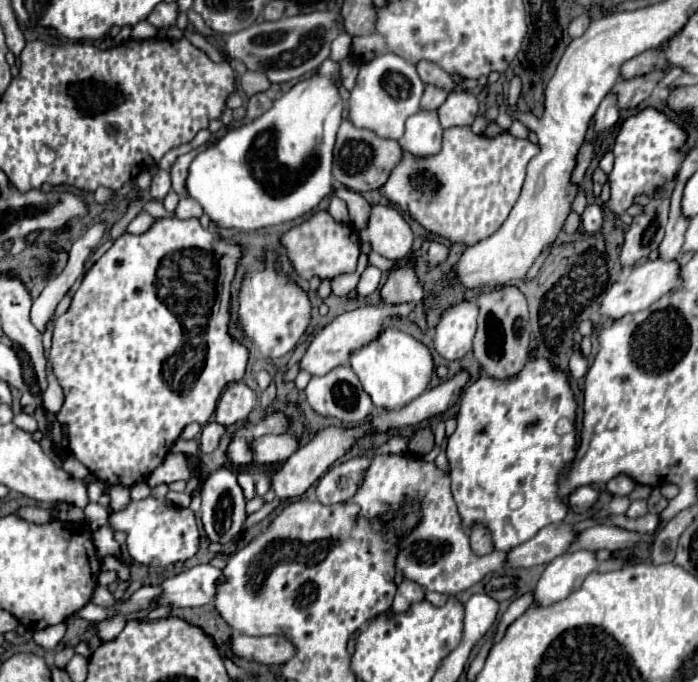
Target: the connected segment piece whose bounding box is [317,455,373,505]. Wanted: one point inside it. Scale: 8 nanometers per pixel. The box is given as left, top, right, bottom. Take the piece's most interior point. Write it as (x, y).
(340, 483)

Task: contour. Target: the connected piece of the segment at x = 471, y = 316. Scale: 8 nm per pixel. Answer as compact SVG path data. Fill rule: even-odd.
M461 301L447 309L435 327L435 349L447 361L461 359L471 351L473 337L477 331L477 305Z

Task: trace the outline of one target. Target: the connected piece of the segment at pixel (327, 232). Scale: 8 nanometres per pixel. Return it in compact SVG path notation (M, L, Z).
M317 211L301 225L289 229L281 237L281 245L287 249L287 257L291 267L297 271L299 277L311 279L333 279L343 273L355 273L357 259L361 255L361 239L359 231L347 223L335 221L329 211Z

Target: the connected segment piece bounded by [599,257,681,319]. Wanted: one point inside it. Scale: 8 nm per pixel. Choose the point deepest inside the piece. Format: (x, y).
(650, 280)

